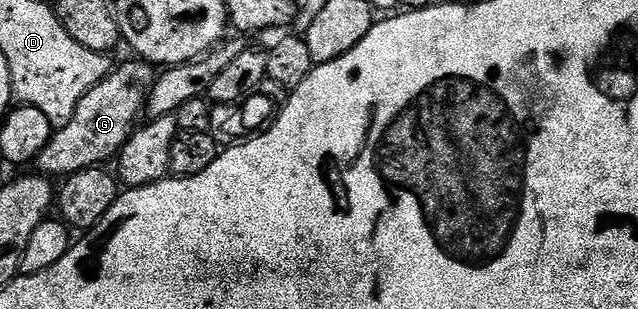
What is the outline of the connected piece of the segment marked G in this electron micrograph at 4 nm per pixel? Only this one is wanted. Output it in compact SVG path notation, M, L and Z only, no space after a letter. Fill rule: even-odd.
M140 58L132 59L118 68L116 65L109 75L104 76L79 102L71 122L60 125L54 131L53 137L35 161L38 173L50 178L64 178L84 168L104 165L121 151L133 135L135 125L142 119L141 112L143 116L146 111L149 92L153 89L155 79L154 65Z

